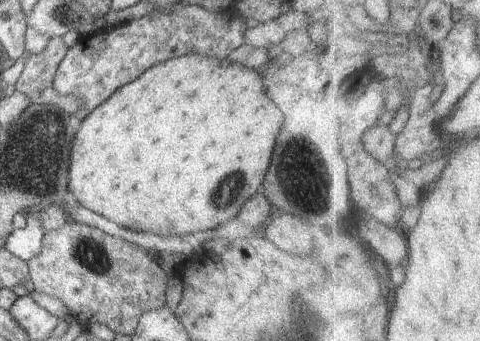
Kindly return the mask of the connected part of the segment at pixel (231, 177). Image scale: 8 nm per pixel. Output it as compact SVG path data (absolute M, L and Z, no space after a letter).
M193 52L169 61L158 63L149 68L132 82L126 83L100 106L91 110L84 117L80 128L73 138L71 155L69 156L69 175L67 187L69 197L84 208L115 222L122 228L136 232L147 232L158 236L179 237L180 235L194 234L194 232L212 231L224 224L235 224L240 208L248 198L262 190L263 182L270 166L270 158L276 146L276 136L282 126L284 118L282 112L272 100L266 96L262 78L245 66L230 62L226 59L203 57Z

